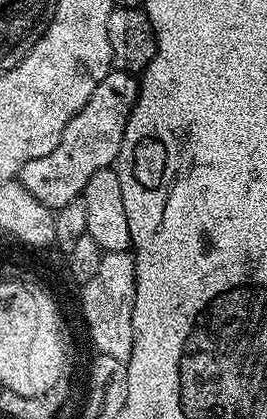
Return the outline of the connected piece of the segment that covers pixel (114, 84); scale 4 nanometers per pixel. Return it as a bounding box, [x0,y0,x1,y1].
[17,69,139,211]

